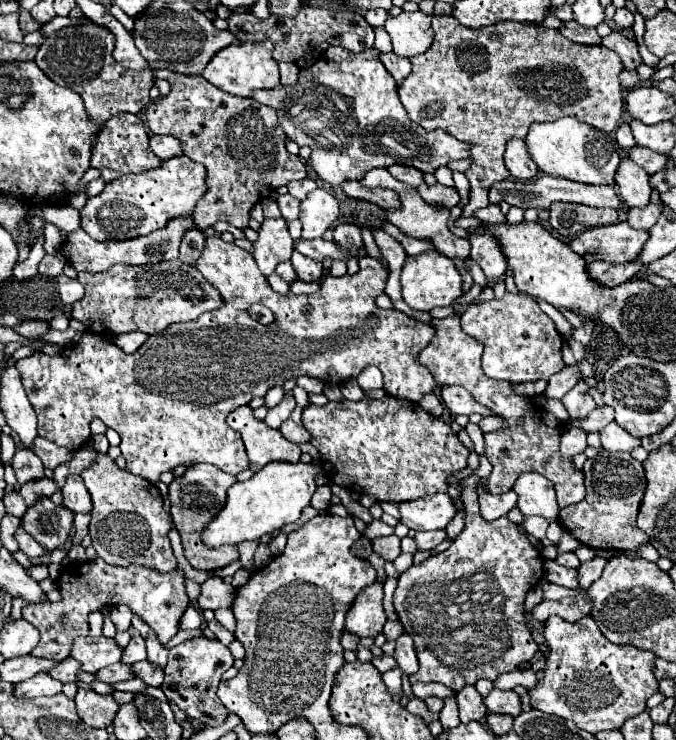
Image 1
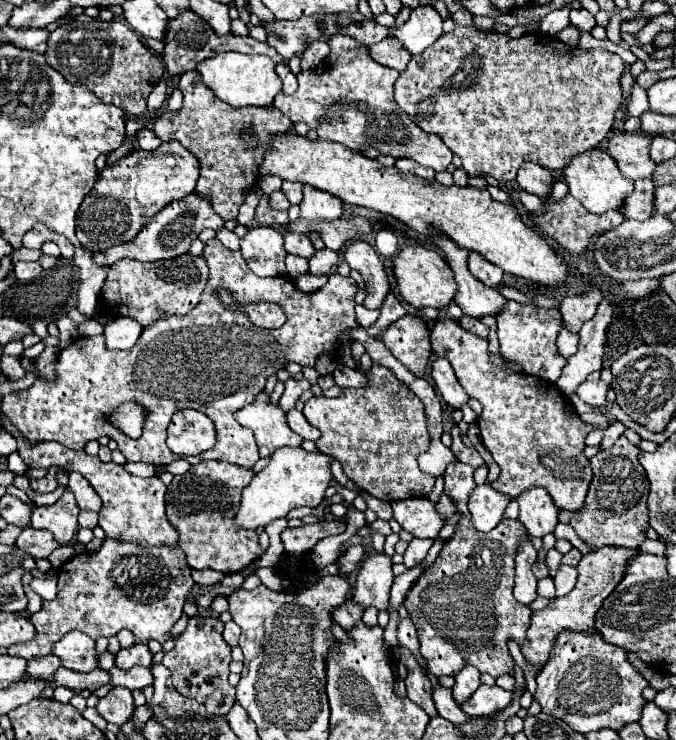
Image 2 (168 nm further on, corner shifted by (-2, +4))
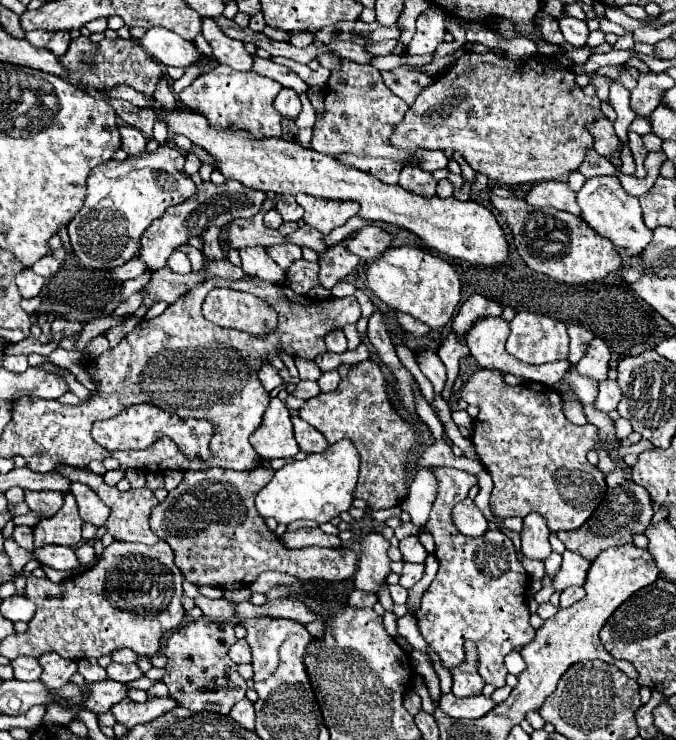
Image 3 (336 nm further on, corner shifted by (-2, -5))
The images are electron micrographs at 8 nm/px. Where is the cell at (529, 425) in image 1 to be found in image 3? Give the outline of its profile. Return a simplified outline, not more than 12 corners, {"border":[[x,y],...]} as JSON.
{"border":[[477,371],[493,515],[579,529],[607,491],[553,387]]}

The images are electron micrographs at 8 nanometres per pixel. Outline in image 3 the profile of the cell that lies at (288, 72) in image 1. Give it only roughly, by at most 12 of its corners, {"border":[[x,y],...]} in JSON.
{"border":[[281,89],[273,107],[295,121],[301,101],[295,91]]}

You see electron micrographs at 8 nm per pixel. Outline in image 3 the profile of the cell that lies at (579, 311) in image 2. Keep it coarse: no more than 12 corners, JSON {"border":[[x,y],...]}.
{"border":[[567,325],[569,361],[577,363],[593,339],[581,325]]}

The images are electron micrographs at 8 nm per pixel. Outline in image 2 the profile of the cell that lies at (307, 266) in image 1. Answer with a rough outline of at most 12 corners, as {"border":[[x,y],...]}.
{"border":[[317,250],[309,260],[309,274],[325,276],[331,272],[339,254]]}

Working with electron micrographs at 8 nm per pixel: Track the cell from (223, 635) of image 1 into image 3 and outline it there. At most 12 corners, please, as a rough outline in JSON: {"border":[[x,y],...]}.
{"border":[[239,639],[231,649],[231,661],[251,663],[251,649],[245,639]]}

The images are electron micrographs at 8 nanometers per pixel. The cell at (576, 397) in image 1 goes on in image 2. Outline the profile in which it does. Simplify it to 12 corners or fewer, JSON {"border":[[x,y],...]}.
{"border":[[583,382],[577,396],[591,406],[605,406],[609,384]]}

